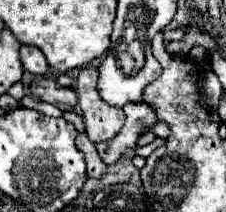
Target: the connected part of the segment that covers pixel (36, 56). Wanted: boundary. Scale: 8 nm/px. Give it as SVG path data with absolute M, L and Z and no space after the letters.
M21 45L21 63L23 67L29 71L29 73L35 73L35 75L41 75L49 69L47 61L45 61L45 55L37 49L37 47L31 47L31 45Z

